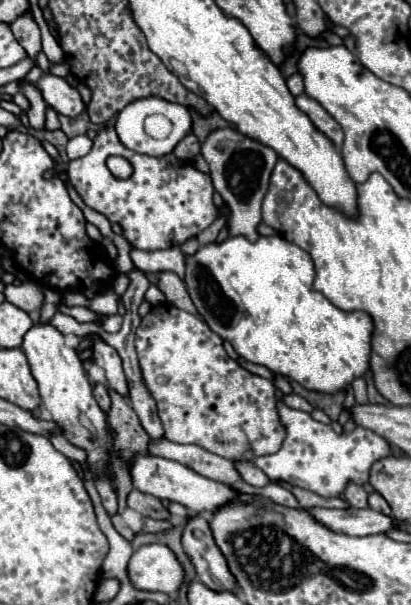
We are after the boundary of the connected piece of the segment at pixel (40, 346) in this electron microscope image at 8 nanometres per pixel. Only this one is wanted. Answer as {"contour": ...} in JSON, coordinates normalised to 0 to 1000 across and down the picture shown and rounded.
{"contour":[[[119,532],[80,536],[75,545],[66,545],[51,575],[71,595],[75,618],[95,635],[95,651],[100,651],[105,671],[129,684],[129,694],[153,711],[158,724],[173,734],[212,744],[221,780],[260,783],[260,774],[255,770],[236,774],[236,764],[246,757],[260,757],[260,747],[265,747],[260,731],[270,731],[270,714],[260,704],[255,681],[241,674],[236,661],[226,658],[226,641],[212,628],[202,598],[192,595],[187,582],[178,575],[158,572],[153,552]]]}

